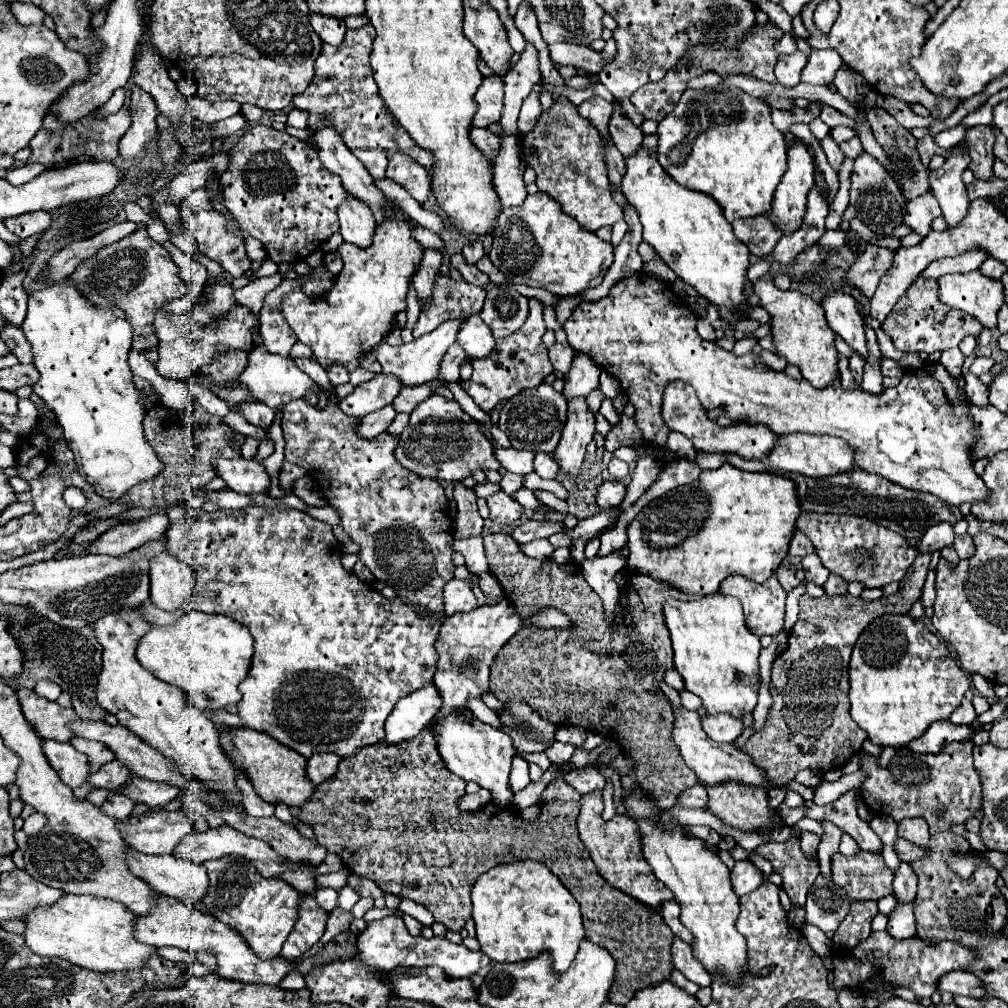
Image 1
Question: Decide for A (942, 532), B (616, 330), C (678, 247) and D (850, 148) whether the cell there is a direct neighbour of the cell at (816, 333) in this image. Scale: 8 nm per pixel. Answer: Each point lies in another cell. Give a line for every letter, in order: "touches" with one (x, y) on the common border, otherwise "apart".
A: apart
B: touches (814, 386)
C: touches (767, 311)
D: apart

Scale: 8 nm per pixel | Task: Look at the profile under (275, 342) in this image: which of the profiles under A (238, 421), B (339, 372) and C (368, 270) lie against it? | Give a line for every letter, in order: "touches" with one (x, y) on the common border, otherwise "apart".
A: apart
B: apart
C: touches (282, 312)

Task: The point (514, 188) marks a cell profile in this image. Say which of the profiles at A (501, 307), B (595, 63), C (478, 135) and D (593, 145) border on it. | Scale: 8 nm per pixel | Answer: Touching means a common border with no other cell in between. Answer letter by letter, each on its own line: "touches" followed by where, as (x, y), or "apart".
A: apart
B: apart
C: touches (500, 150)
D: touches (522, 152)

